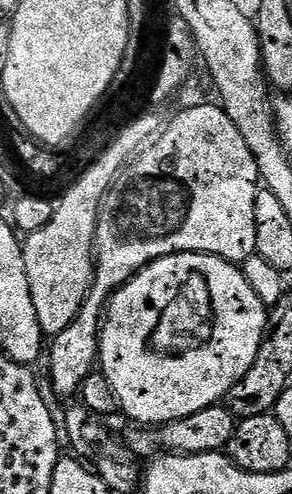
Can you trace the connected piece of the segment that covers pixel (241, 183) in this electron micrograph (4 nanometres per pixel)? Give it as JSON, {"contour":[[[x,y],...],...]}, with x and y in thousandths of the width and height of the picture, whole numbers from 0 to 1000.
{"contour":[[[733,211],[651,215],[616,225],[562,263],[565,255],[394,360],[349,409],[322,480],[322,573],[308,579],[260,648],[247,648],[247,656],[233,656],[233,664],[219,664],[219,672],[205,672],[164,700],[171,773],[199,798],[264,800],[295,763],[325,755],[339,731],[349,648],[377,615],[377,601],[432,571],[449,571],[497,538],[592,514],[723,514],[774,530],[825,534],[884,510],[877,397],[890,383],[890,362],[877,324],[849,291],[836,291],[822,259],[795,251],[757,213]]]}

